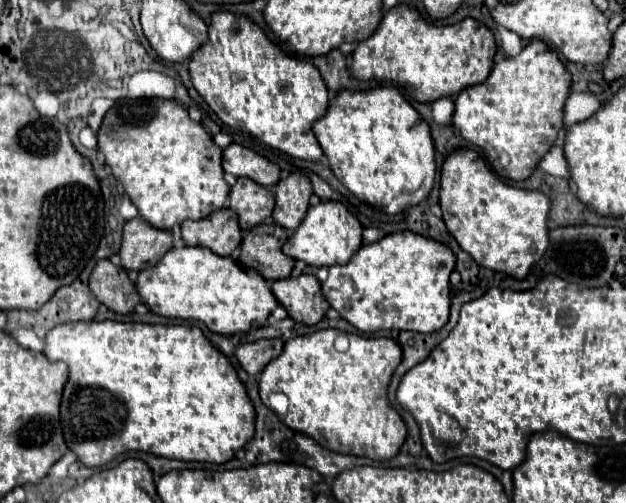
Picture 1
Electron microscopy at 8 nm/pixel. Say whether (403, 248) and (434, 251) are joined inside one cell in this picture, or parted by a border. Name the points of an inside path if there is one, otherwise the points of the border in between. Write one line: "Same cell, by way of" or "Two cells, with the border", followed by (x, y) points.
Same cell, by way of (419, 244)

